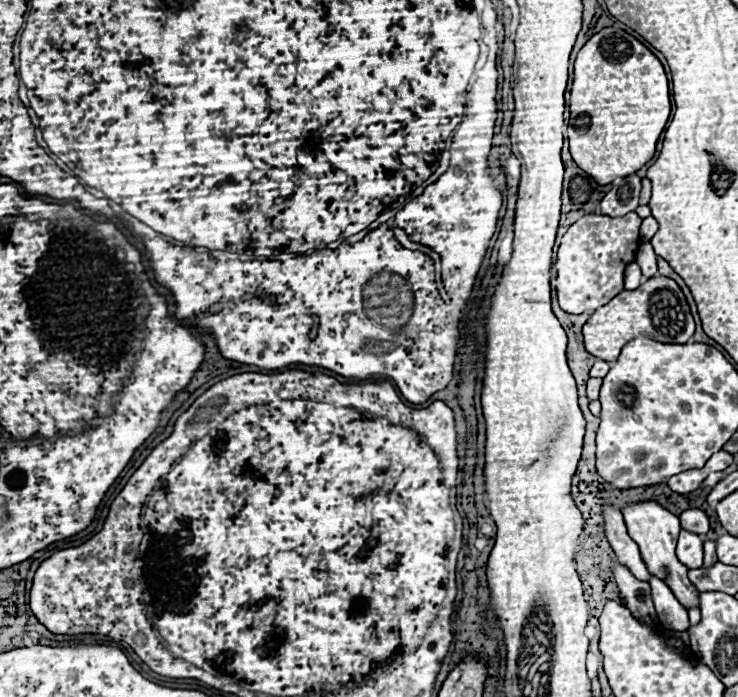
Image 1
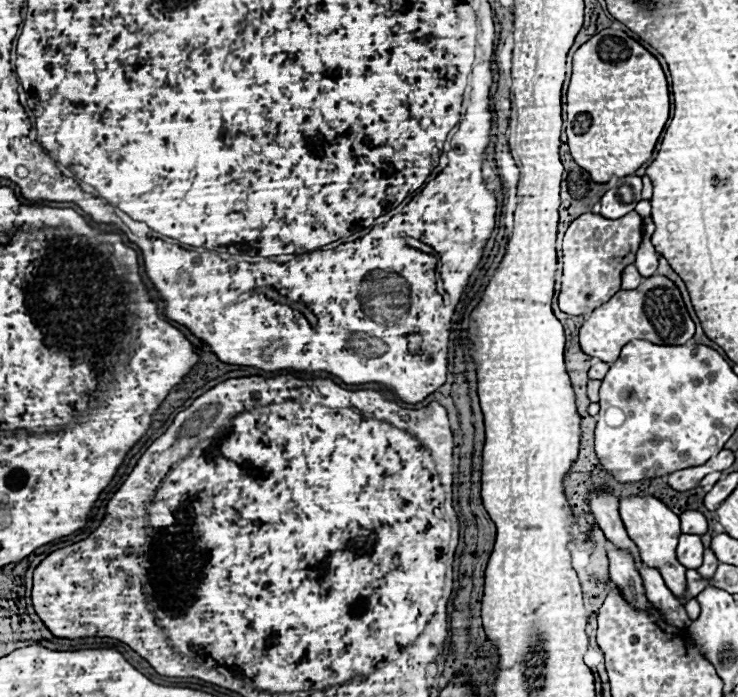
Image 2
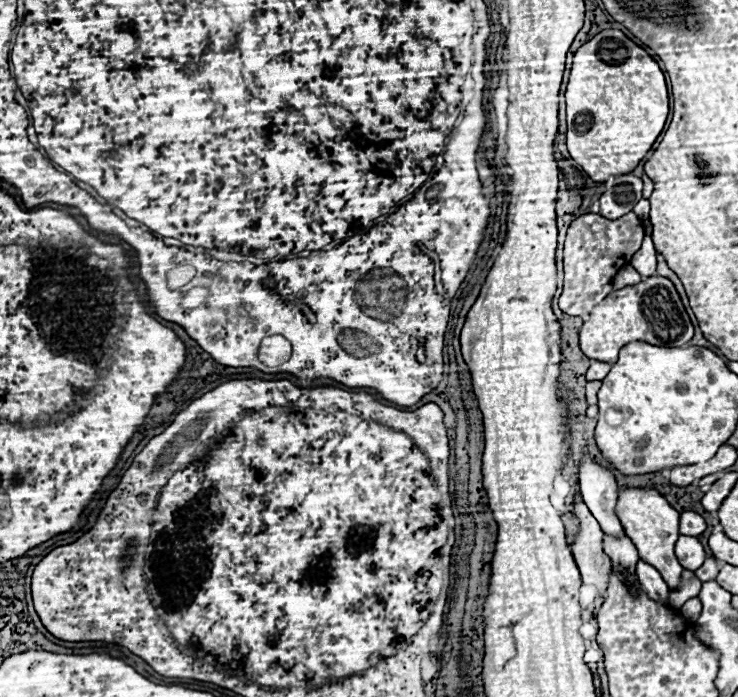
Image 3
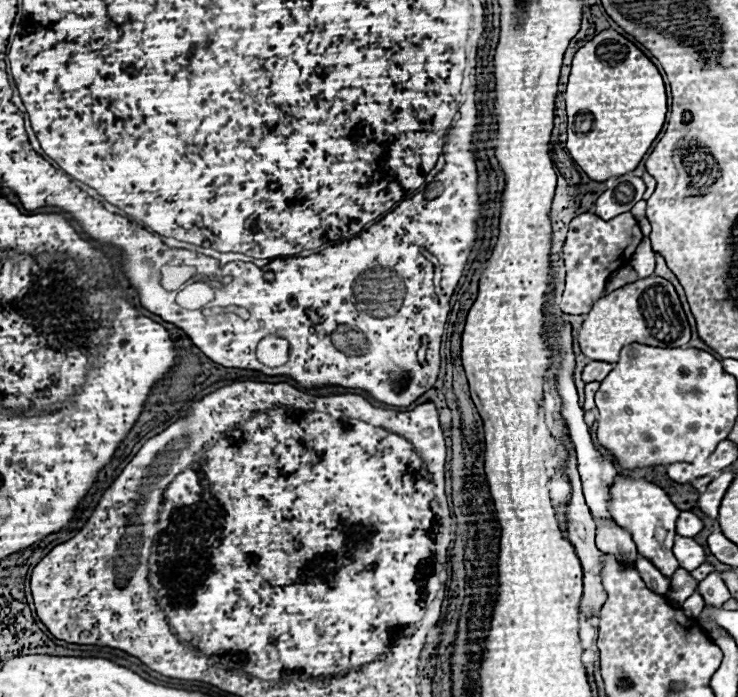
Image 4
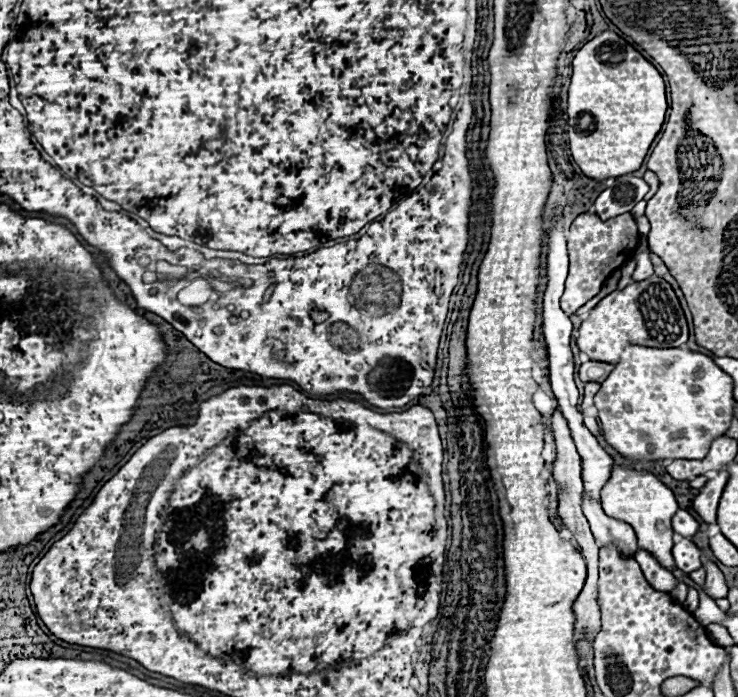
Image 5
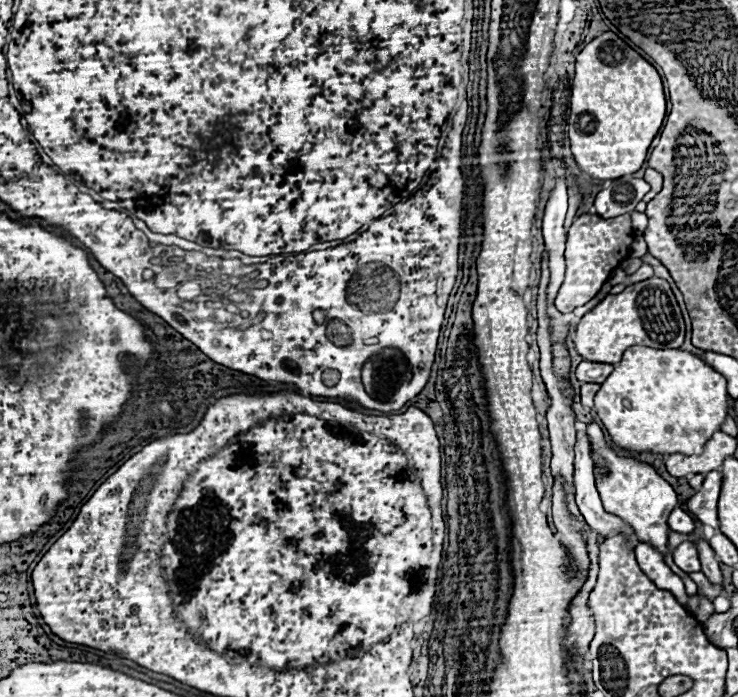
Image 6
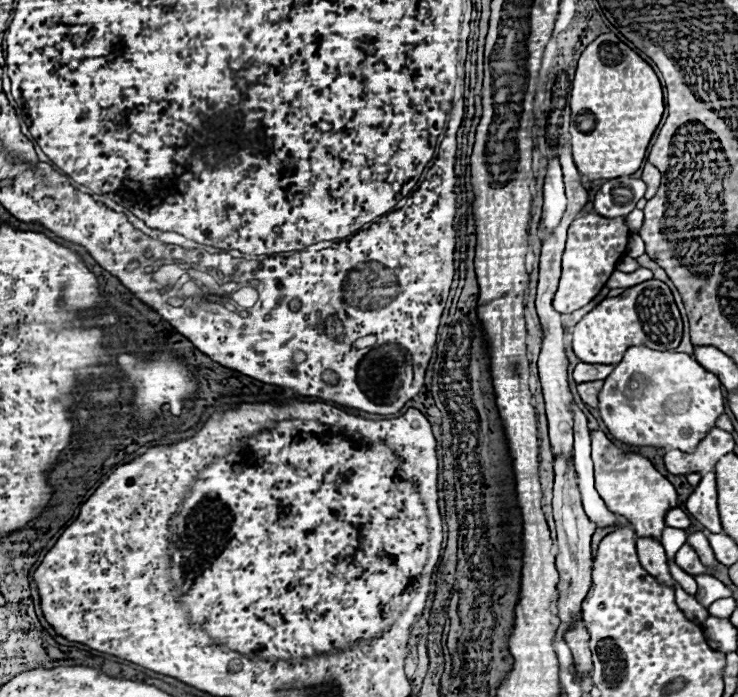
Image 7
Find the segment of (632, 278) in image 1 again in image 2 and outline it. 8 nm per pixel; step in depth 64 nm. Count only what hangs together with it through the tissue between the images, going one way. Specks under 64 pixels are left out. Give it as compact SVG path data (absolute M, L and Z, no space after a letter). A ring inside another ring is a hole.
M634 264L626 266L624 272L622 272L622 290L632 290L632 288L636 288L636 286L640 284L640 280L642 280L642 276L638 274L636 266L634 266Z

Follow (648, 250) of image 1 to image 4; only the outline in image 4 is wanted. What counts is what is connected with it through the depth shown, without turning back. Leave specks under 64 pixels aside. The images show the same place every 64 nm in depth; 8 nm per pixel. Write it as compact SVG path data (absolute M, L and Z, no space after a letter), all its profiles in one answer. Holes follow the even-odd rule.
M644 236L642 244L636 248L630 264L634 266L638 278L646 278L646 276L652 276L654 274L654 252L650 248L648 236Z

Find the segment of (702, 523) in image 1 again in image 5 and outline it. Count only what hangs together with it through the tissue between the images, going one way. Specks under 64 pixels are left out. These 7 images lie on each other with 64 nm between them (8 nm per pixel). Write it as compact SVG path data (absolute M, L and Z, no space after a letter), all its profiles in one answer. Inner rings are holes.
M678 510L678 512L674 514L674 518L672 518L672 528L674 528L674 532L680 534L680 536L684 536L684 538L692 538L692 536L696 534L698 526L700 526L700 524L694 520L694 516L688 514L686 510Z

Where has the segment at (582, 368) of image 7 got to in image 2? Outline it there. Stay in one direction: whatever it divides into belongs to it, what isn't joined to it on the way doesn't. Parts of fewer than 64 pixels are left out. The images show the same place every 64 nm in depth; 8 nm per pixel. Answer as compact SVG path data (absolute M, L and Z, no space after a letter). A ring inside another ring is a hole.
M596 360L596 362L592 364L592 368L588 370L588 378L590 378L590 380L602 380L602 378L606 376L608 368L610 368L610 364L606 364L606 362L600 362L600 360Z

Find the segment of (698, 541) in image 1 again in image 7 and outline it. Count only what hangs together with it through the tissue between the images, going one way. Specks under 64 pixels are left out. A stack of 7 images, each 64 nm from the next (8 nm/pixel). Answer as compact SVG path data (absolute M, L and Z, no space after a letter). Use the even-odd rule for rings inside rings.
M684 544L684 546L676 552L676 564L678 564L684 572L688 572L688 574L692 574L692 576L700 576L700 574L706 574L706 572L708 572L706 566L700 562L700 558L696 556L696 552L694 552L688 544Z

